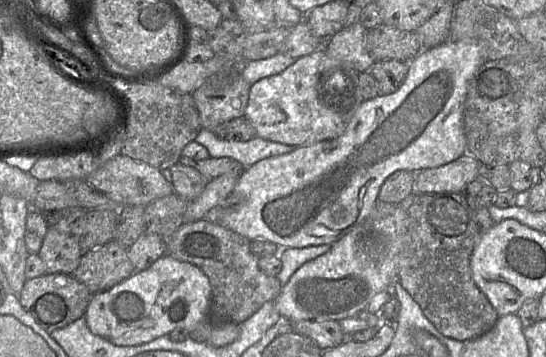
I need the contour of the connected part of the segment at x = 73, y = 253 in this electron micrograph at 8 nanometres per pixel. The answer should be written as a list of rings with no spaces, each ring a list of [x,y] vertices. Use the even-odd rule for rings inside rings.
[[[49,226],[38,255],[45,265],[45,274],[72,274],[80,263],[82,250],[77,236],[61,233],[54,226]]]

